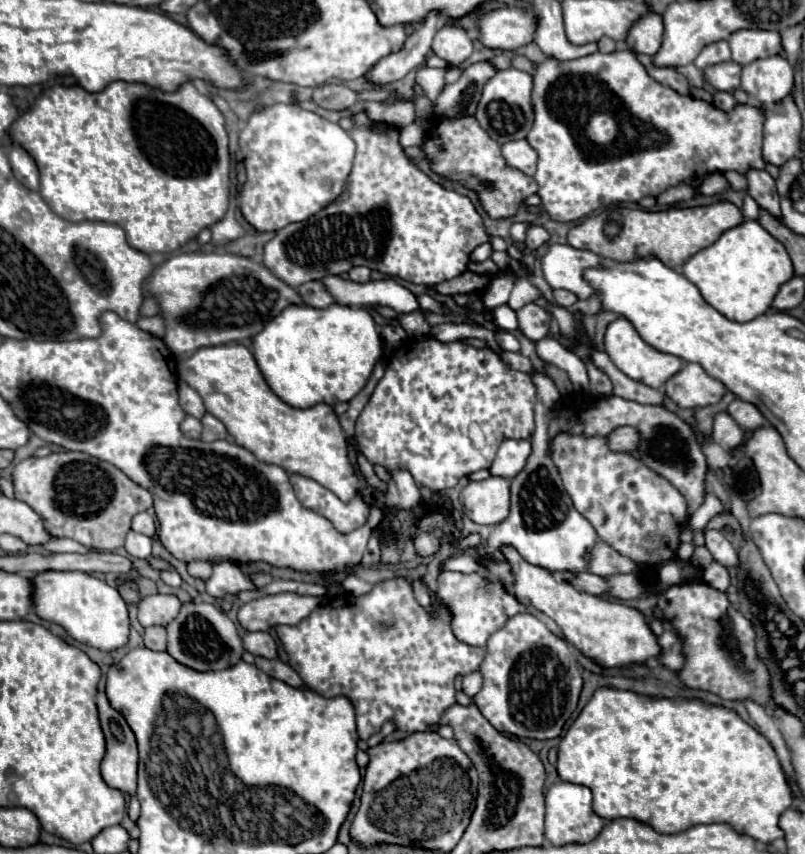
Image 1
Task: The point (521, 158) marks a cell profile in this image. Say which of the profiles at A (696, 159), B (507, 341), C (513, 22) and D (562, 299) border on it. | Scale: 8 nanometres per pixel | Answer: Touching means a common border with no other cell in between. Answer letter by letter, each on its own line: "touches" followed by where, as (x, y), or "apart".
A: touches (536, 152)
B: apart
C: apart
D: apart

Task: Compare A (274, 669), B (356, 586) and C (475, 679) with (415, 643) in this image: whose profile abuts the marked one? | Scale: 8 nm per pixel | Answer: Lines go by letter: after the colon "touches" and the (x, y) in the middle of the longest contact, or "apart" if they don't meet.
A: touches (296, 672)
B: touches (361, 594)
C: touches (470, 672)

